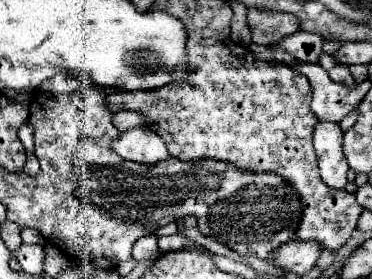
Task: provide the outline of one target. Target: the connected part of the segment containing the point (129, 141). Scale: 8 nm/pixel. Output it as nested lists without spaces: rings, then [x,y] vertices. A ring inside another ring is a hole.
[[[132,128],[122,132],[112,148],[124,160],[142,164],[156,164],[168,158],[168,148],[164,140],[148,128]]]

